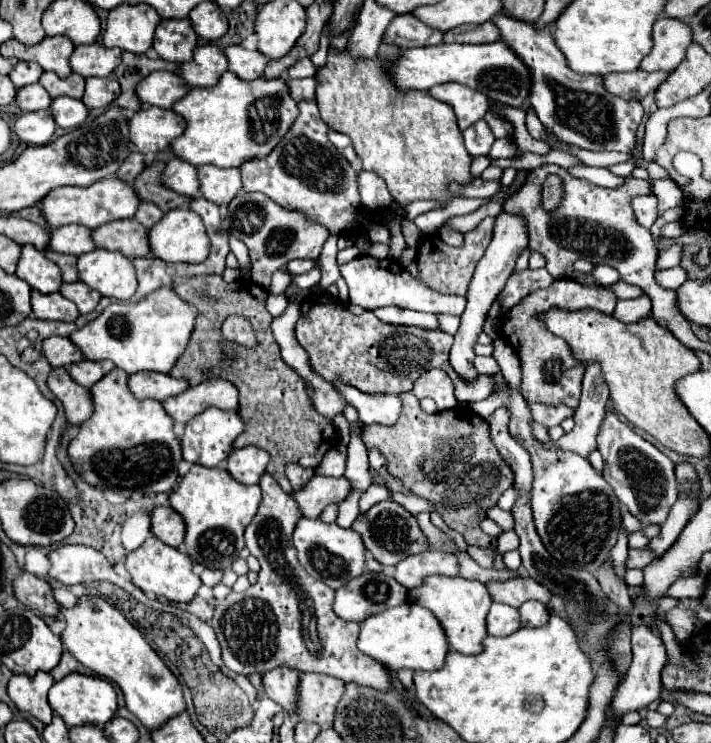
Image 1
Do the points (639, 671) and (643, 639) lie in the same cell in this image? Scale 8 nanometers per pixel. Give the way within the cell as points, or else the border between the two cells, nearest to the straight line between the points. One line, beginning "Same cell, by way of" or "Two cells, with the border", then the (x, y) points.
Same cell, by way of (647, 652)

